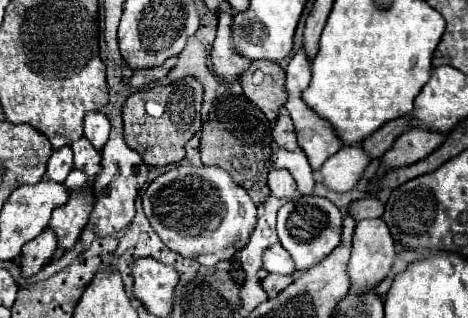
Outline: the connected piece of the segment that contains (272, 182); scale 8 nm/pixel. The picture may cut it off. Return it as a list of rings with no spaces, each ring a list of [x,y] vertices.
[[[287,170],[269,172],[269,190],[277,198],[291,198],[297,192],[297,184]]]

